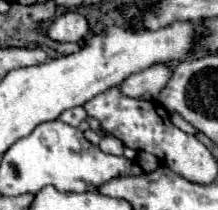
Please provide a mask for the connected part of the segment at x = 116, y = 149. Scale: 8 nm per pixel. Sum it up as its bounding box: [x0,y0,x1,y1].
[98,136,124,156]

